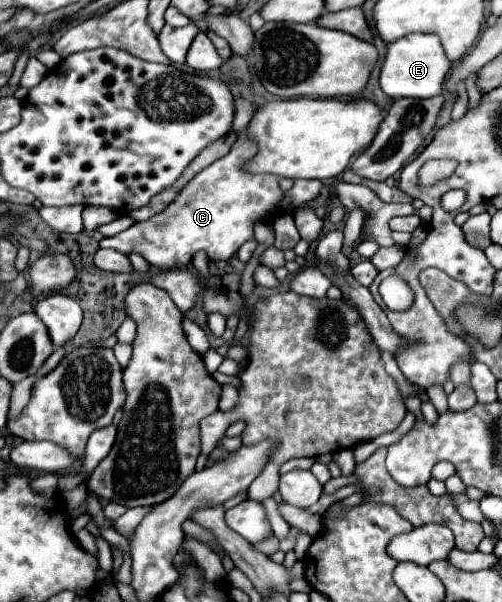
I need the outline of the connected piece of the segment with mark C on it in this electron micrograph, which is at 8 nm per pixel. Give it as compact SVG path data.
M247 128L237 132L237 140L229 154L215 160L193 176L177 194L177 198L159 214L145 222L135 222L131 228L103 238L101 248L113 248L123 254L141 254L159 270L175 270L191 264L197 252L205 252L209 260L227 262L245 242L253 240L257 222L279 212L285 192L279 188L275 174L249 174L245 164L257 154L257 144L249 138Z

